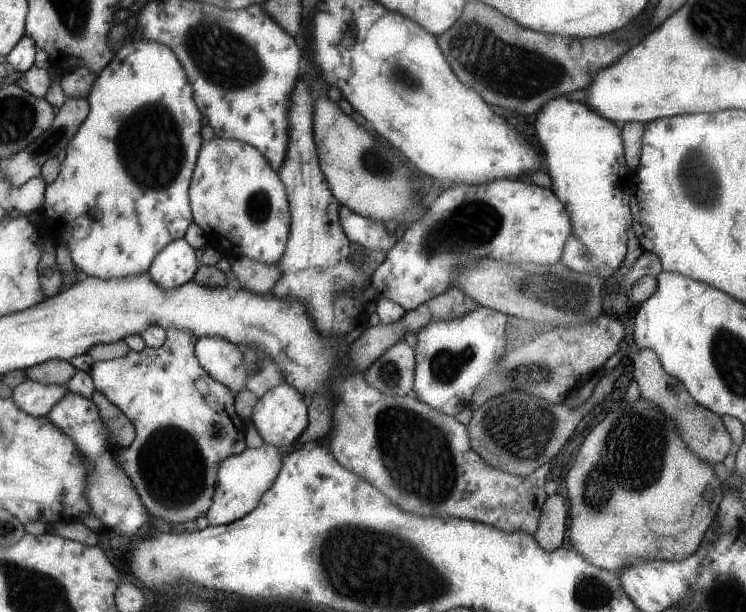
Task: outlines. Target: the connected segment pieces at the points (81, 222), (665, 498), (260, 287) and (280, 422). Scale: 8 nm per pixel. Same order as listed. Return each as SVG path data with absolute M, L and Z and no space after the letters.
M136 38L118 47L117 54L110 60L108 66L98 73L87 99L90 103L89 116L74 135L66 153L62 154L58 178L46 187L42 214L54 228L51 238L55 245L59 243L66 246L66 250L70 252L71 259L81 275L108 280L108 278L129 278L138 274L147 274L156 256L170 242L182 239L193 221L192 205L189 203L189 187L192 186L193 170L197 166L196 158L198 158L198 150L202 144L202 136L200 136L202 112L194 100L193 85L190 84L185 69L182 68L181 61L178 60L173 49L160 42Z
M639 398L633 403L623 402L612 412L608 412L606 417L585 437L582 446L578 452L578 464L574 464L569 470L567 477L568 502L570 502L569 511L569 529L570 536L568 540L572 542L572 548L588 558L596 568L614 572L620 576L622 570L626 570L634 560L682 560L692 556L694 552L701 547L702 540L705 539L706 532L713 524L713 520L720 510L720 502L722 502L722 486L720 486L719 478L716 478L714 470L708 466L706 460L696 456L689 446L682 440L678 434L678 428L674 424L674 420L670 420L670 416L666 416L666 412L662 408L658 408L656 404L652 404L650 400L646 402L644 398Z
M239 256L232 260L231 277L233 282L254 294L271 294L274 284L281 279L282 272L276 264L260 264L252 258Z
M286 382L266 391L253 407L251 419L264 443L271 444L283 450L294 440L300 438L309 426L309 407L304 402L304 394Z

